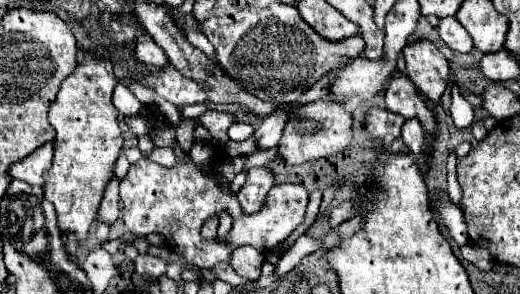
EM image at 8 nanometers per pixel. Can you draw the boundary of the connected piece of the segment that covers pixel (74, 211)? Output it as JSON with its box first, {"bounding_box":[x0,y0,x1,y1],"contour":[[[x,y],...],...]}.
{"bounding_box":[44,52,122,240],"contour":[[[82,52],[76,70],[62,82],[56,100],[50,106],[48,120],[56,130],[56,152],[52,168],[44,174],[44,196],[54,204],[62,236],[74,234],[84,240],[96,218],[104,186],[112,176],[114,162],[122,150],[122,132],[118,126],[118,110],[112,104],[116,76],[112,62],[96,52]]]}

